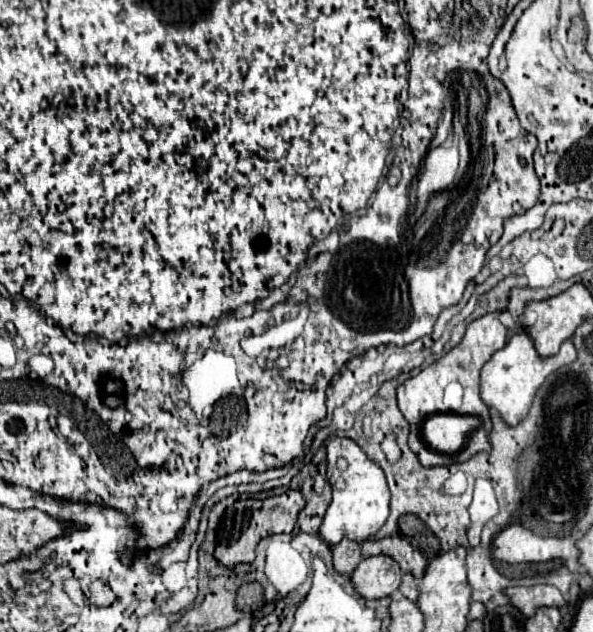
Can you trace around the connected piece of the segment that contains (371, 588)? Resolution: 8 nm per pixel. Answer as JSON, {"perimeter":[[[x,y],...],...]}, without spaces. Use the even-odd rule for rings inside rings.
{"perimeter":[[[376,555],[362,559],[360,565],[350,575],[354,589],[364,599],[390,597],[400,587],[400,567],[386,555]]]}

